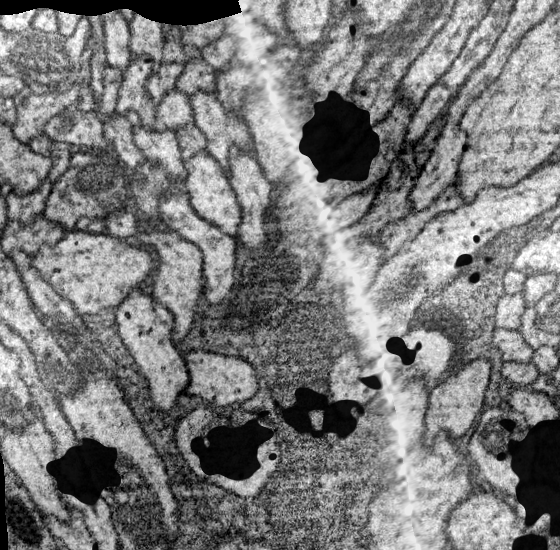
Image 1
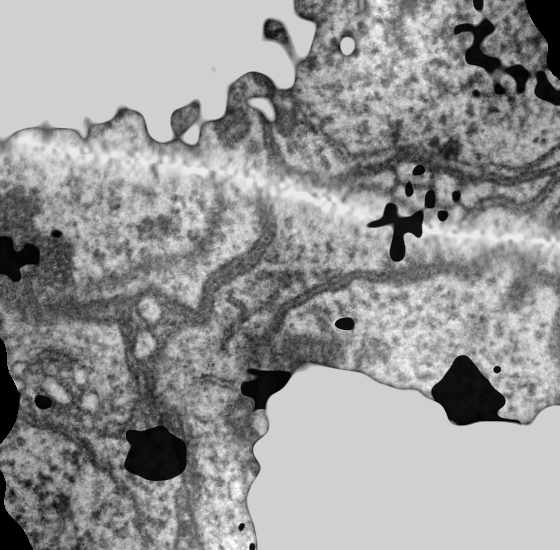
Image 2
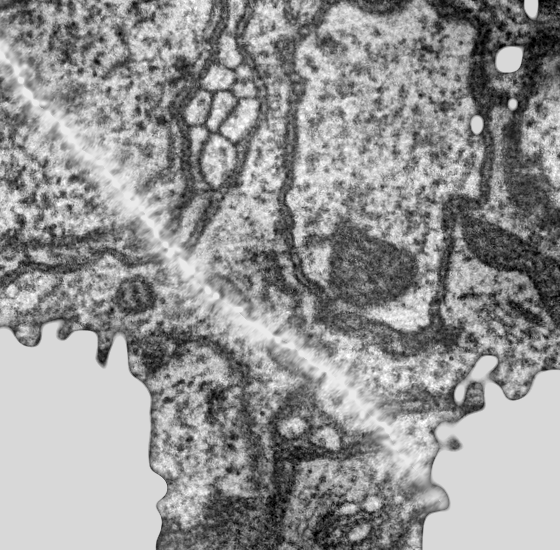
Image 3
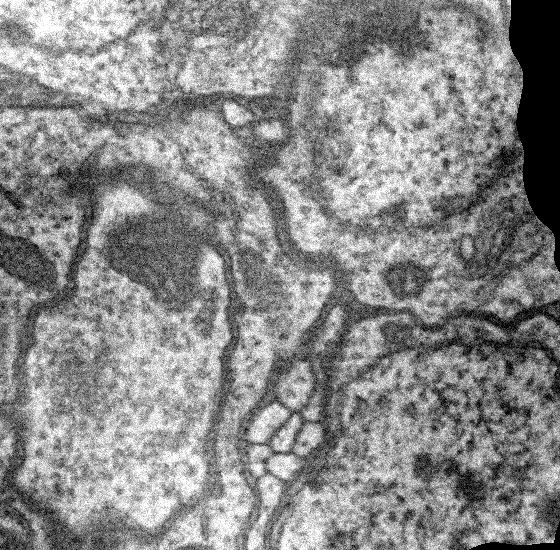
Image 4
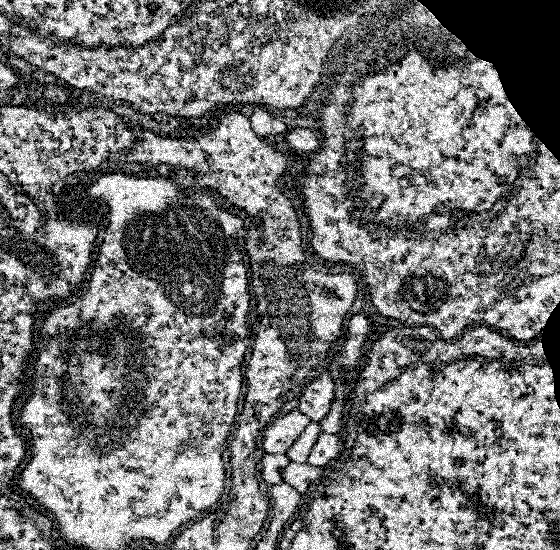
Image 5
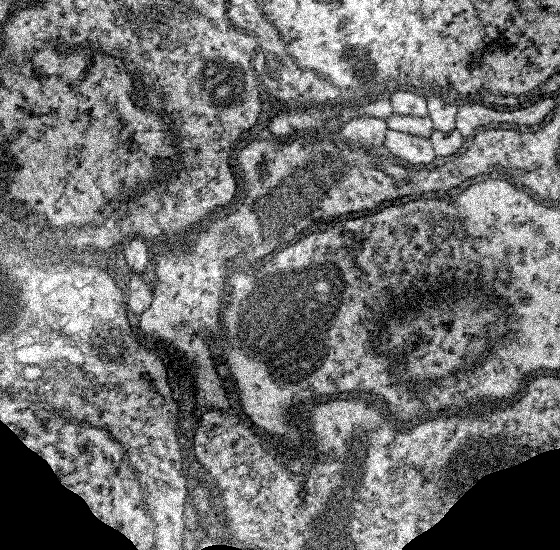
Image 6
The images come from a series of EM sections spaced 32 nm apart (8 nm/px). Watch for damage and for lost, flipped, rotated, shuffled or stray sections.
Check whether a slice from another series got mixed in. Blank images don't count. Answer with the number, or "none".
1

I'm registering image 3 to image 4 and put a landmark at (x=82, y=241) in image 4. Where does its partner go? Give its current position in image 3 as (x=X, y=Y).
(x=445, y=275)

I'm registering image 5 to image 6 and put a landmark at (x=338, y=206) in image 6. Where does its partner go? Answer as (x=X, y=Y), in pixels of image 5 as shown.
(x=263, y=343)

